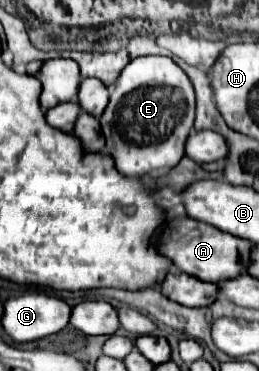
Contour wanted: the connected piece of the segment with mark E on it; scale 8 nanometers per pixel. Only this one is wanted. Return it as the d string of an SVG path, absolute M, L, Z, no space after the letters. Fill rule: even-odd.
M143 56L131 60L101 114L105 152L127 178L143 178L153 170L173 168L183 158L183 144L195 120L195 94L187 74L167 56Z

